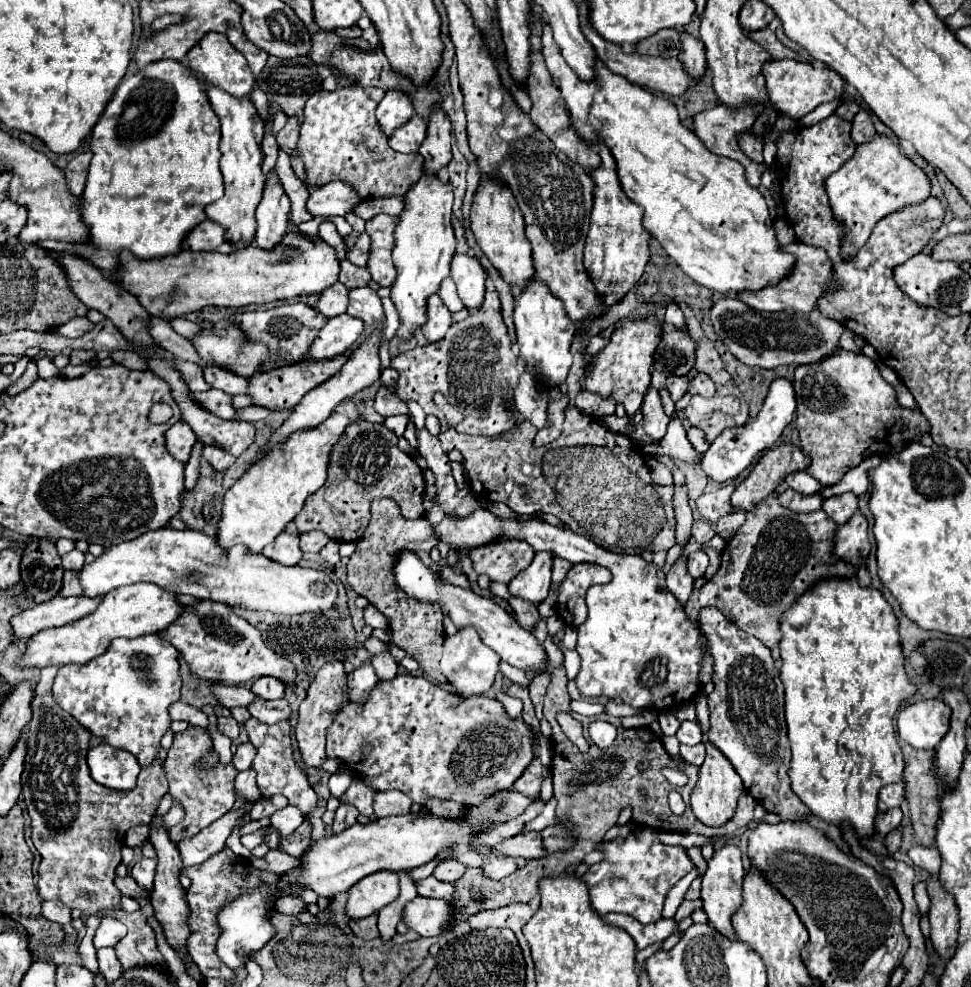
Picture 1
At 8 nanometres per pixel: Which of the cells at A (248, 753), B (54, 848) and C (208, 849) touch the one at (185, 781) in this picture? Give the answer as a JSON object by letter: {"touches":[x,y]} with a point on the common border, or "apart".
{"A":{"touches":[234,767]},"B":{"touches":[166,780]},"C":{"touches":[206,826]}}

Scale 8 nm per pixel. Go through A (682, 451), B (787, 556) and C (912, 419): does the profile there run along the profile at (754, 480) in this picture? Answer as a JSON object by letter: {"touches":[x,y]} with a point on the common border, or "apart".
{"A":"apart","B":{"touches":[761,500]},"C":{"touches":[808,456]}}

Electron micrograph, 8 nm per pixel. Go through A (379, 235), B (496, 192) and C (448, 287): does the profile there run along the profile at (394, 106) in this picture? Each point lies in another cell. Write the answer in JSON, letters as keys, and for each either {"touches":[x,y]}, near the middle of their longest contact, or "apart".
{"A":"apart","B":"apart","C":"apart"}

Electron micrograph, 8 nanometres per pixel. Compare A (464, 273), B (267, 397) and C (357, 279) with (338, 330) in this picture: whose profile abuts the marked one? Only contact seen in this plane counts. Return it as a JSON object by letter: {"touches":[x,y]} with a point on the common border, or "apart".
{"A":"apart","B":{"touches":[325,358]},"C":"apart"}

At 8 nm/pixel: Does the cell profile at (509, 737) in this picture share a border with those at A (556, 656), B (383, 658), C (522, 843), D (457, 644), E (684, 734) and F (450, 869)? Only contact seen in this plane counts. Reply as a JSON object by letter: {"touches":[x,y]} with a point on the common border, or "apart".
{"A":"apart","B":{"touches":[390,679]},"C":"apart","D":{"touches":[463,696]},"E":"apart","F":"apart"}

